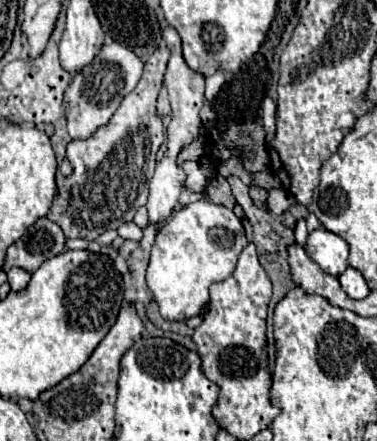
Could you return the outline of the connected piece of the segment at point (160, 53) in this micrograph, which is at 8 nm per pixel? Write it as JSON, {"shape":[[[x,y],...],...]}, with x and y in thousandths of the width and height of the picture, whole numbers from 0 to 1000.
{"shape":[[[416,107],[390,134],[385,161],[363,197],[326,220],[294,274],[263,288],[236,315],[188,320],[178,329],[178,361],[188,365],[194,397],[172,406],[167,429],[146,442],[130,497],[146,501],[178,542],[257,542],[289,519],[316,519],[347,501],[358,478],[385,465],[395,442],[395,410],[411,388],[411,351],[438,320],[438,288],[411,252],[411,229],[432,188],[432,166],[448,138],[448,111]]]}

